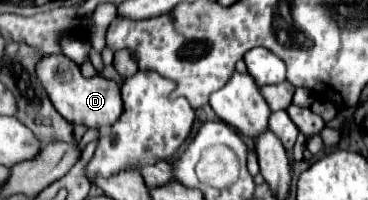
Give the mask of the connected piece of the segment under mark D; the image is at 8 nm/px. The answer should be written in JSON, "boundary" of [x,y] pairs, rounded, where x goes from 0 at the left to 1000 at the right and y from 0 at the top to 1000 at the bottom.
{"boundary":[[[125,275],[103,315],[103,395],[114,405],[152,555],[201,625],[228,625],[239,645],[304,635],[337,565],[326,435],[304,395],[288,395],[277,375],[255,375],[234,395],[217,365],[217,335],[174,275]]]}

